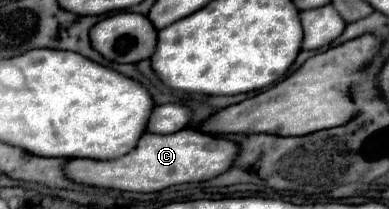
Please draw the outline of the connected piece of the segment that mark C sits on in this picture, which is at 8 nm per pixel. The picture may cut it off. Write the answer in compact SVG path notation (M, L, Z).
M184 128L174 134L146 134L136 150L128 152L116 160L90 160L90 158L76 158L70 160L66 166L68 178L82 184L92 184L100 188L116 188L122 192L160 192L174 184L188 184L188 182L204 182L212 180L218 174L230 170L240 154L236 142L204 134L196 128Z

